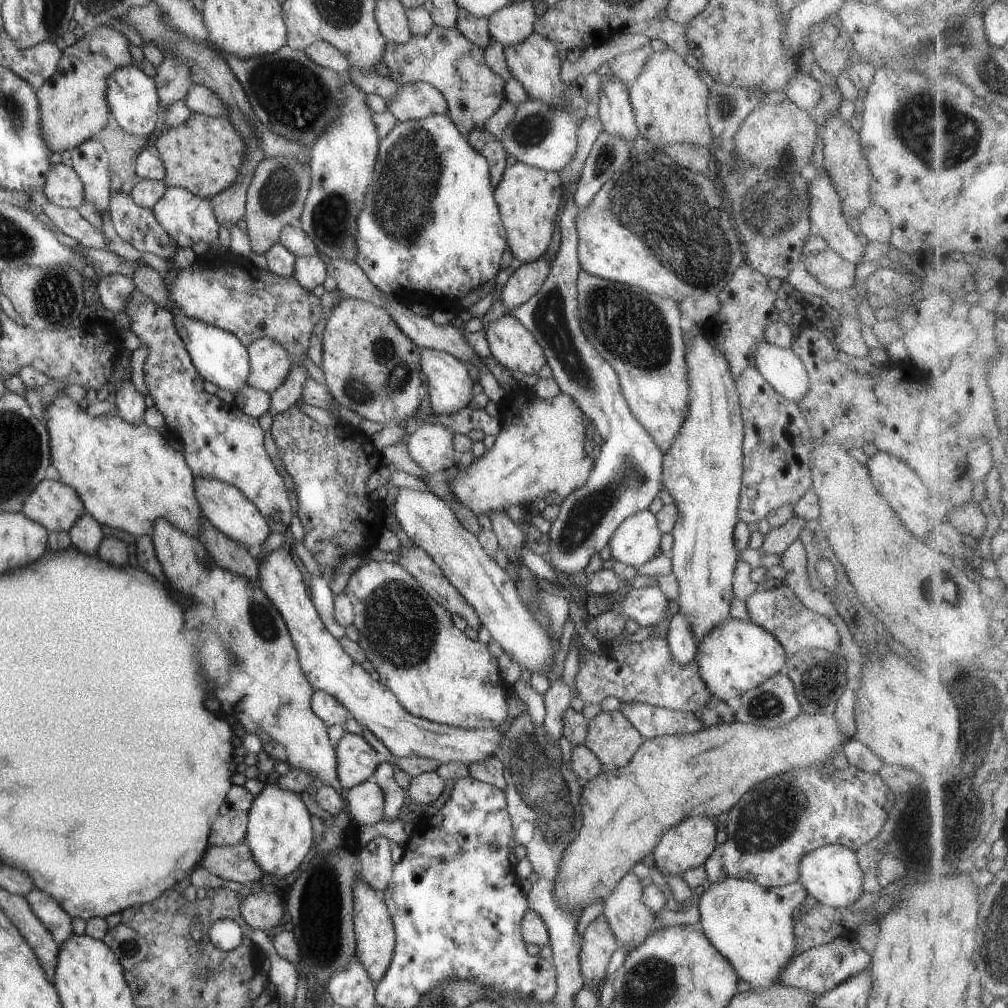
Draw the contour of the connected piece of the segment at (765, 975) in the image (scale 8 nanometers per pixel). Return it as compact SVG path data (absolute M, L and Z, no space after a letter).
M730 876L704 886L694 901L700 913L700 930L734 966L739 980L748 982L754 990L778 983L780 974L796 955L793 911L811 902L802 882L764 888L752 880Z

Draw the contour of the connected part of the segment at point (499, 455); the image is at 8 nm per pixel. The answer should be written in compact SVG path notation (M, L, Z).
M561 390L554 398L530 398L524 404L520 402L520 406L530 406L530 416L524 416L528 412L518 408L516 414L512 416L512 422L506 426L506 436L502 430L497 435L496 443L482 458L475 458L467 470L461 471L456 466L449 471L450 486L454 489L455 496L477 516L485 514L489 517L492 511L505 511L509 505L527 509L536 499L545 499L548 505L560 506L574 490L584 486L594 469L595 462L584 451L586 428L592 422L568 394Z

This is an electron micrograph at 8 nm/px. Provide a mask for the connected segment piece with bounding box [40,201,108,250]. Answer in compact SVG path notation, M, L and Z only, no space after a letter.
M48 201L40 210L51 219L58 231L75 238L84 247L97 250L108 249L103 230L95 230L88 220L80 216L77 209L60 207Z

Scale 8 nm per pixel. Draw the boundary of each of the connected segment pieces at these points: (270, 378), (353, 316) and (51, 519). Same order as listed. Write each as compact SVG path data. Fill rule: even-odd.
M269 337L254 340L247 350L251 367L248 387L272 394L288 375L292 366L291 353L280 342Z
M349 297L338 301L325 325L322 347L320 368L338 404L384 426L404 426L416 414L425 397L422 349L400 331L385 309Z
M44 479L22 506L22 514L40 523L49 533L68 532L86 512L72 486L58 479Z

